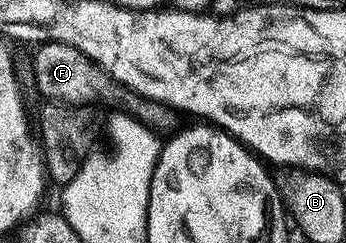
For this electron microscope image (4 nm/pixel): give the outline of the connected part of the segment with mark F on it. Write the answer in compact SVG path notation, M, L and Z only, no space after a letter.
M56 40L42 42L36 47L36 50L33 66L37 90L45 97L45 100L52 100L54 103L66 106L87 107L97 104L93 102L102 102L105 106L114 106L112 108L114 111L132 115L158 136L169 136L177 130L175 128L179 114L173 107L150 98L142 98L134 90L122 86L98 62L92 62L86 54L81 54L73 46L67 45L66 42Z

